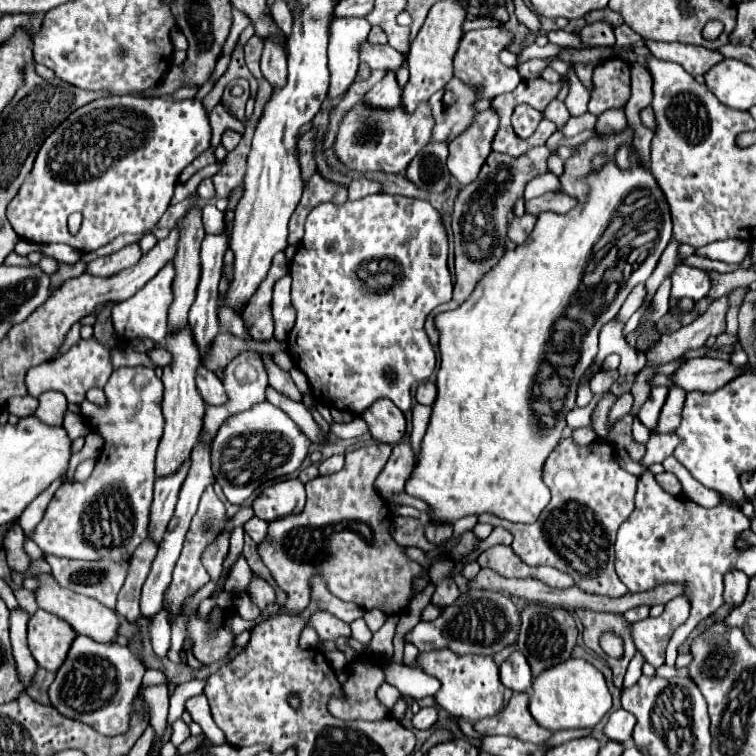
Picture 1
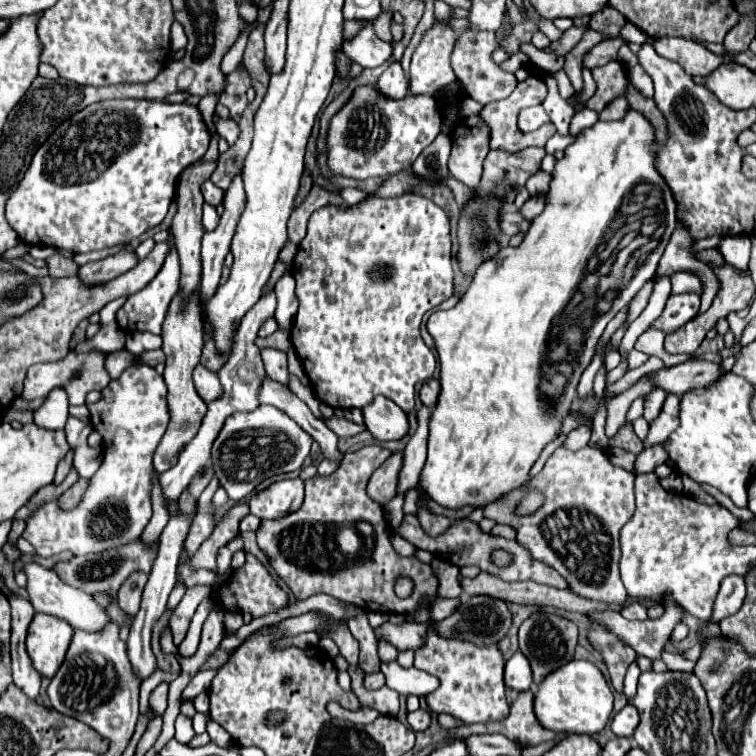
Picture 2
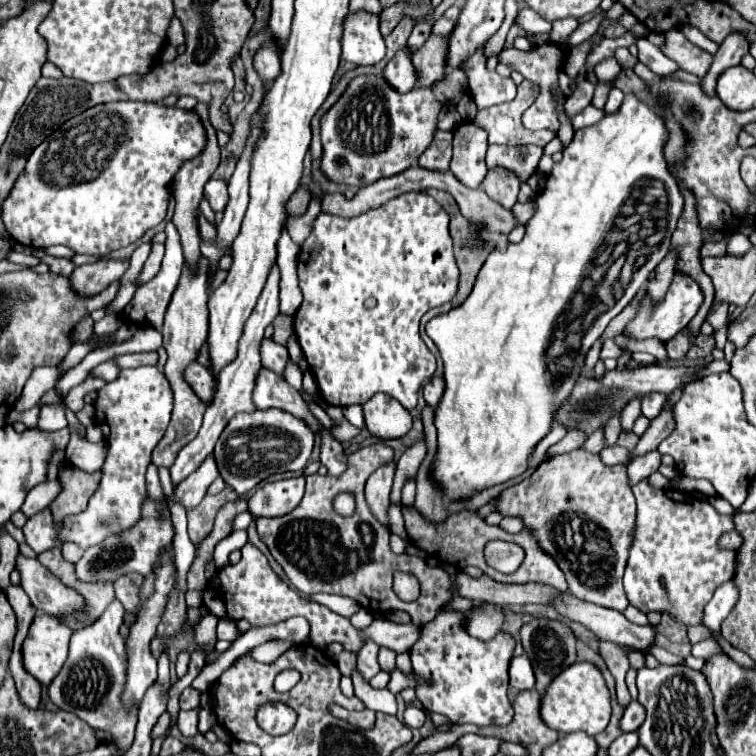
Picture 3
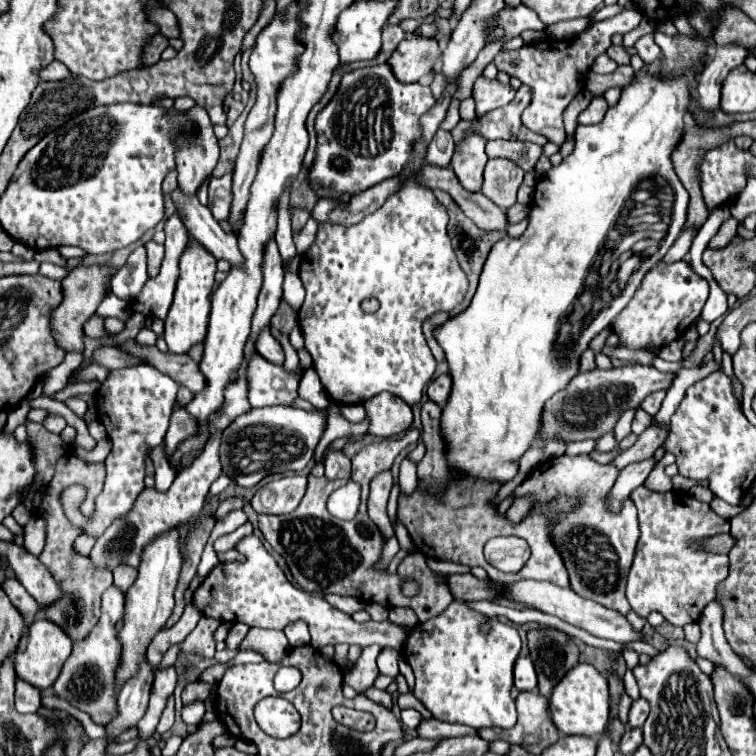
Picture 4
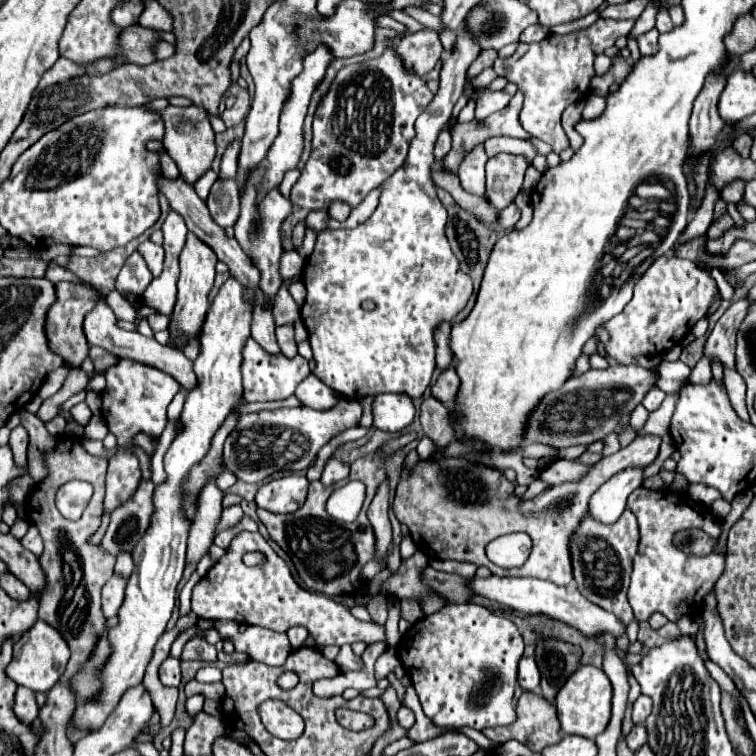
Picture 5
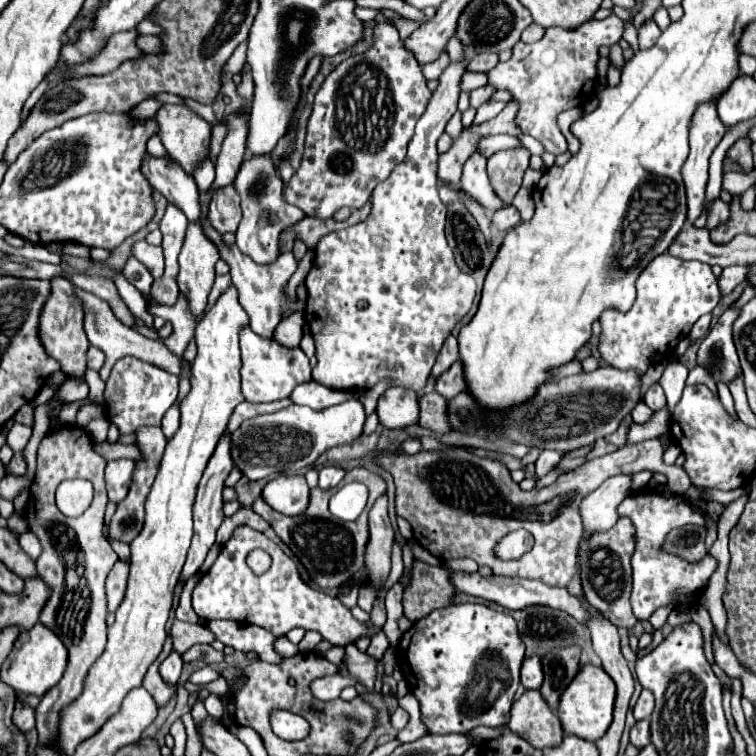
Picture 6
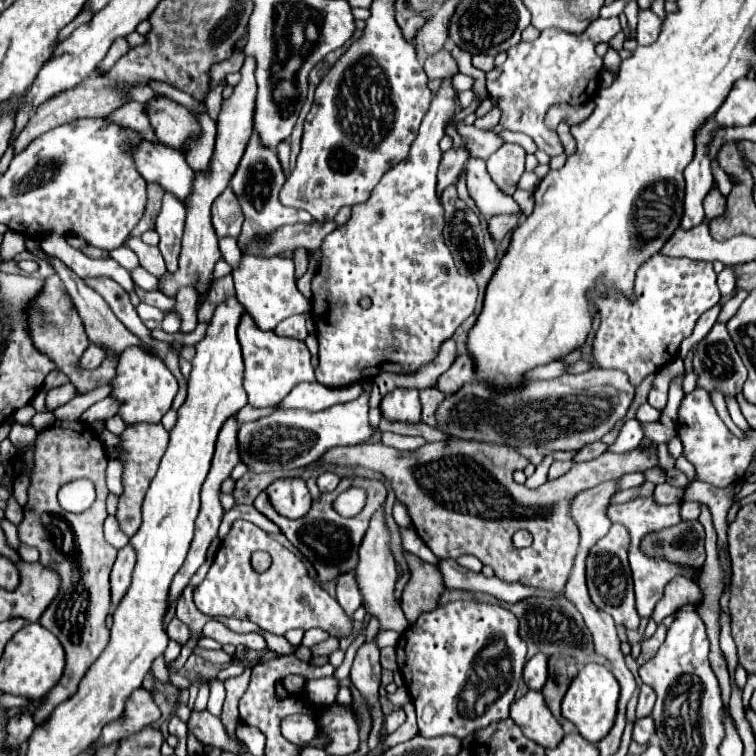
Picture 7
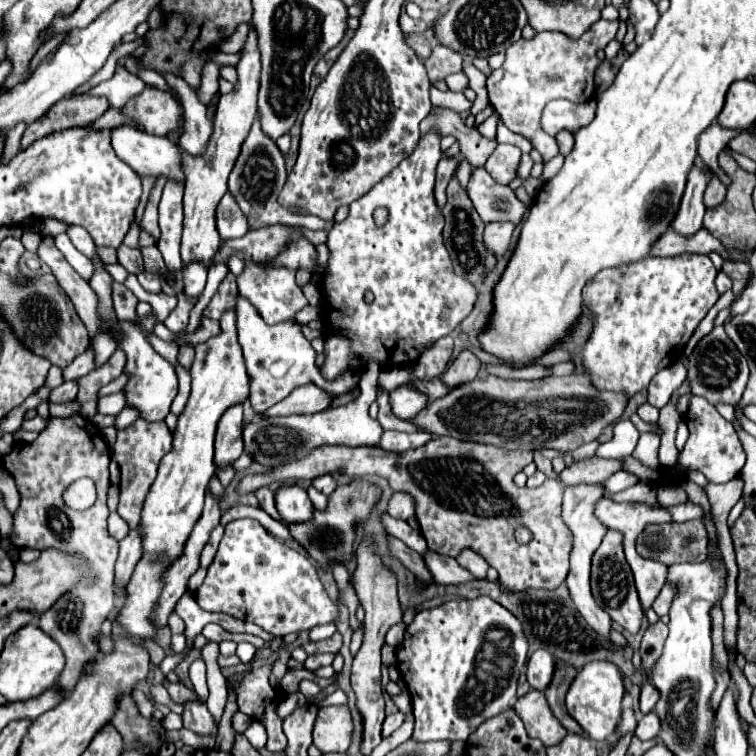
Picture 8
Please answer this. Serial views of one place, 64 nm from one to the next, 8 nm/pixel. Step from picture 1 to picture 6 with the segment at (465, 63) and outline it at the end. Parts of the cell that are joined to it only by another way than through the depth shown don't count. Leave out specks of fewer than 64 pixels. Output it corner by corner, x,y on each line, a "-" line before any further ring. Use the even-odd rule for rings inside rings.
486,100
486,102
478,108
476,118
474,118
474,124
482,124
482,122
486,122
486,120
492,120
496,114
502,112
504,106
506,106
506,102
490,102
490,100

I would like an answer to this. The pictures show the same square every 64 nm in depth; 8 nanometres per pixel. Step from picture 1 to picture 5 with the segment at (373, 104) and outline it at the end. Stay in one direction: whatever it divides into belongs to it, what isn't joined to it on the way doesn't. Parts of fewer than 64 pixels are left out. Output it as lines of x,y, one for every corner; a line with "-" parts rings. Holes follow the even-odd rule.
426,28
422,32
404,34
402,40
396,44
396,54
400,56
406,72
416,76
428,74
442,56
438,32

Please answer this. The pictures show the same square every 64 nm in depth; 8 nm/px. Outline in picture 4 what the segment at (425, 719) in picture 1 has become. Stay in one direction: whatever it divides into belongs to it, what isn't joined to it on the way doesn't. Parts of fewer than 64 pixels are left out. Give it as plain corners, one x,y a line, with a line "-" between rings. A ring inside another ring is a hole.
412,708
402,710
402,724
404,724
406,728
418,728
420,720
422,720
422,716
420,716
418,710
412,710

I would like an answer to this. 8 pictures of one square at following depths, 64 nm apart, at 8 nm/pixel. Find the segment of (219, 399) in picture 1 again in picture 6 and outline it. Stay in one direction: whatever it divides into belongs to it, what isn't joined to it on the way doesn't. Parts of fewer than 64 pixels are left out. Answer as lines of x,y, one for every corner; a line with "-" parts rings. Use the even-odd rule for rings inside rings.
74,288
74,290
76,290
76,294
80,296
80,300
82,300
82,304
84,304
84,330
86,330
86,334
88,334
88,340
90,340
92,346
100,348
100,350
106,354
106,364
104,364
99,371
99,375
104,382
107,381
110,375
112,364
114,364
118,358
124,358
124,356
140,358
140,360
150,362
150,364
154,364
154,366
158,366
158,368
162,368
162,370
166,370
166,372
170,372
170,374
176,374
176,376
182,374
182,360
180,360
176,354
172,354
172,352
164,346
162,340
146,338
146,336
134,332
132,328
124,326
124,324
114,316
114,312
112,312
112,308
110,308
110,304
108,304
106,300
98,298
98,296
90,294
90,292
84,292
84,290
80,290
80,288

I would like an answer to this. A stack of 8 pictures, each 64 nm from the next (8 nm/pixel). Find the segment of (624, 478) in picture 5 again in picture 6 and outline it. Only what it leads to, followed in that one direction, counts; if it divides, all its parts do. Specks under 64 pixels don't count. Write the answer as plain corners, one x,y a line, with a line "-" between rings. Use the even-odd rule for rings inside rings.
618,474
608,478
600,488
588,494
582,500
582,520
584,520
584,534
590,536
598,530
608,530
618,520
618,506
622,500
632,492
632,476

